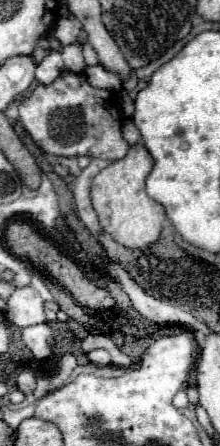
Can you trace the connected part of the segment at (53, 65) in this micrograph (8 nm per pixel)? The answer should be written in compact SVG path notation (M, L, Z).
M48 52L46 58L36 68L36 80L42 84L50 84L60 76L62 70L64 70L64 64L62 64L60 52Z

